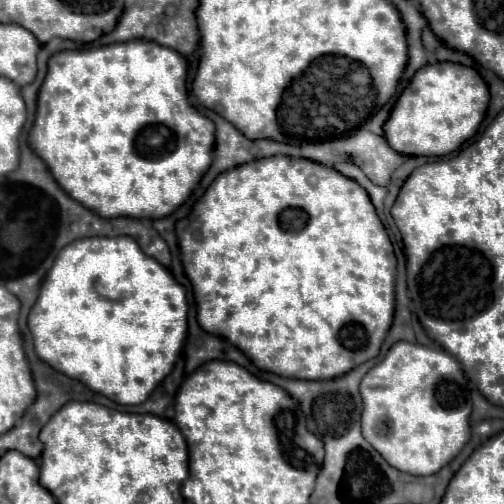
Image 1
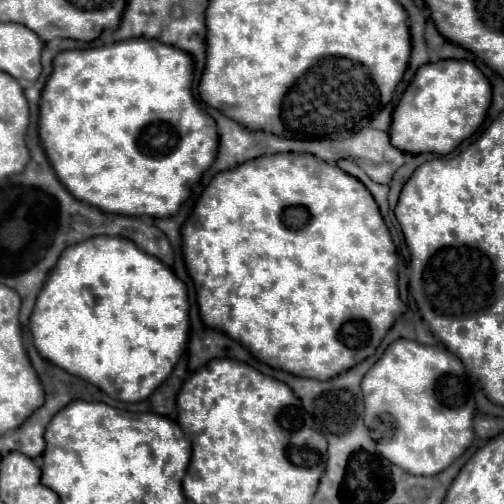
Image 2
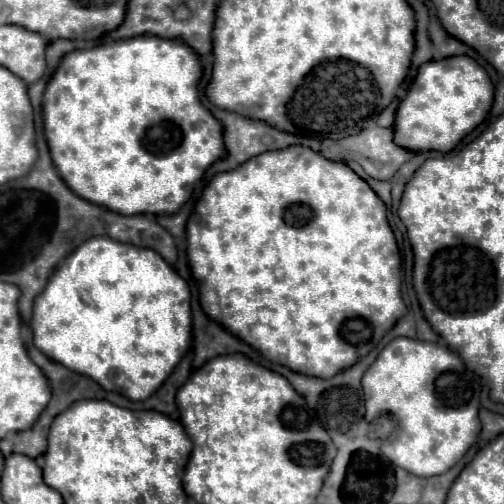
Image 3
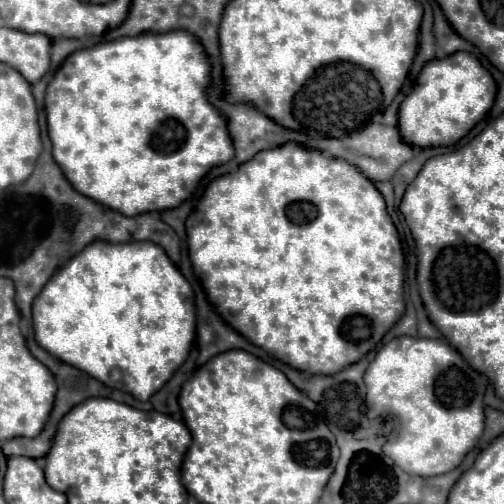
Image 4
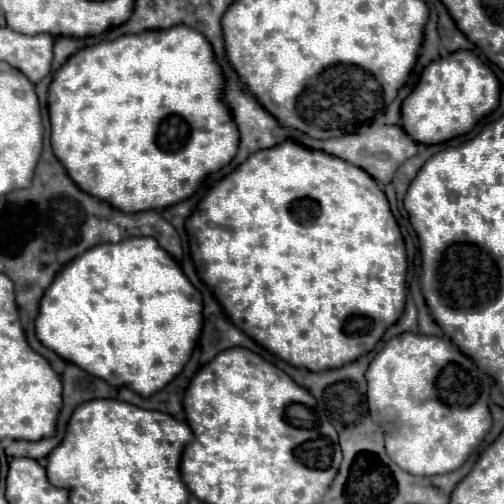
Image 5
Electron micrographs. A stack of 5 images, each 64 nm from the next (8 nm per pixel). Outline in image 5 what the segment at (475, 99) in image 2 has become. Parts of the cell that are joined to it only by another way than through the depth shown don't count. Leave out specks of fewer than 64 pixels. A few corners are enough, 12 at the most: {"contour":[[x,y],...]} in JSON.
{"contour":[[470,50],[424,68],[406,132],[440,144],[498,106],[496,74]]}

